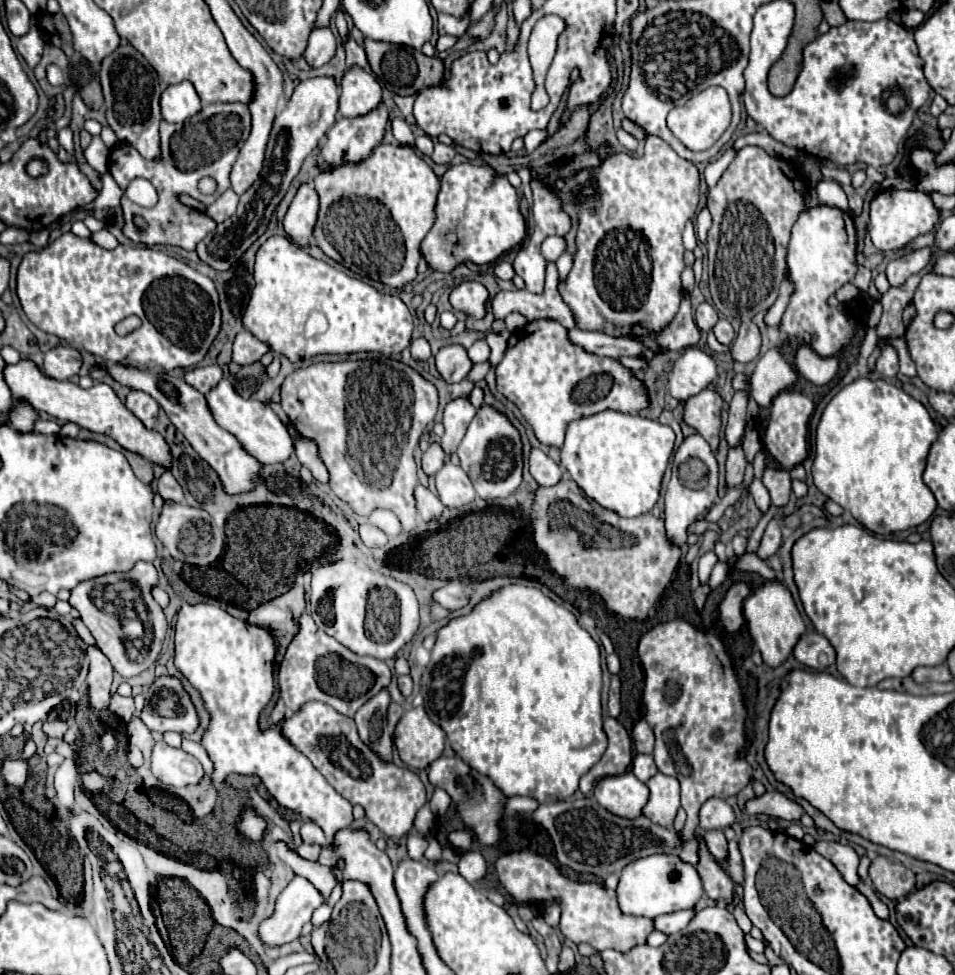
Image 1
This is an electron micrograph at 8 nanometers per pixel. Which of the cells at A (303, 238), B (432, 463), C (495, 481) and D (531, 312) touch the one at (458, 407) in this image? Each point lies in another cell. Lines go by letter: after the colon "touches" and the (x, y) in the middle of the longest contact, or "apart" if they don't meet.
A: apart
B: touches (443, 450)
C: touches (465, 430)
D: apart

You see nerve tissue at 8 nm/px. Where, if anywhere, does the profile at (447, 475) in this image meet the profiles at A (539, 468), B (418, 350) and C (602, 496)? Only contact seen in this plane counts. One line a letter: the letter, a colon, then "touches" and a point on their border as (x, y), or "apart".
A: apart
B: apart
C: apart

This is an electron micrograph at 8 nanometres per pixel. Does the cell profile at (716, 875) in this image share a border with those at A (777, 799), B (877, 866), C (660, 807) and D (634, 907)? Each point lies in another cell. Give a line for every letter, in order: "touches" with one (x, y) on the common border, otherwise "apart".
A: apart
B: apart
C: apart
D: touches (701, 882)

